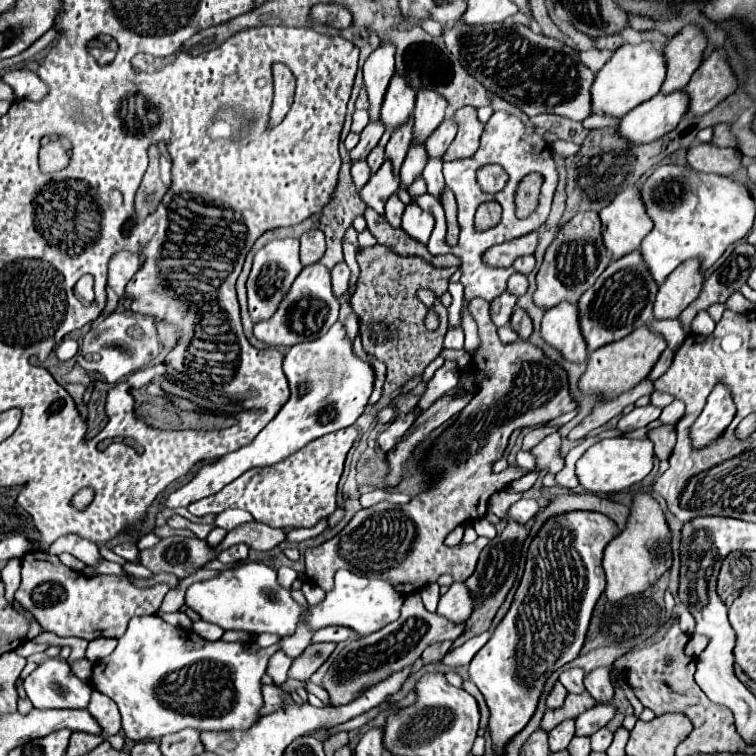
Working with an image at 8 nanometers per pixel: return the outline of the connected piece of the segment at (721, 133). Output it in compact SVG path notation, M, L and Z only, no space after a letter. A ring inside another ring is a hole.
M717 124L713 128L713 140L711 142L717 146L737 146L737 140L733 138L729 126L725 126L725 124Z

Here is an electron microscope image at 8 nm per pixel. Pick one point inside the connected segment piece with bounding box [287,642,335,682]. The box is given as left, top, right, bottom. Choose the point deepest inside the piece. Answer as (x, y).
(308, 662)

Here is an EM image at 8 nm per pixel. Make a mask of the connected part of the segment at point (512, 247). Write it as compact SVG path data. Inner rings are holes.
M531 232L531 234L525 234L521 238L491 246L483 254L483 262L487 266L493 266L493 268L507 268L513 264L515 258L519 258L523 254L533 254L535 246L537 246L537 234Z

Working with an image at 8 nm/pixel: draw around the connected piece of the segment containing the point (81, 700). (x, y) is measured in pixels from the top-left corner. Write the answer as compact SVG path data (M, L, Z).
M49 658L23 680L23 688L39 710L51 708L87 708L91 686L79 680L69 664L59 658Z

